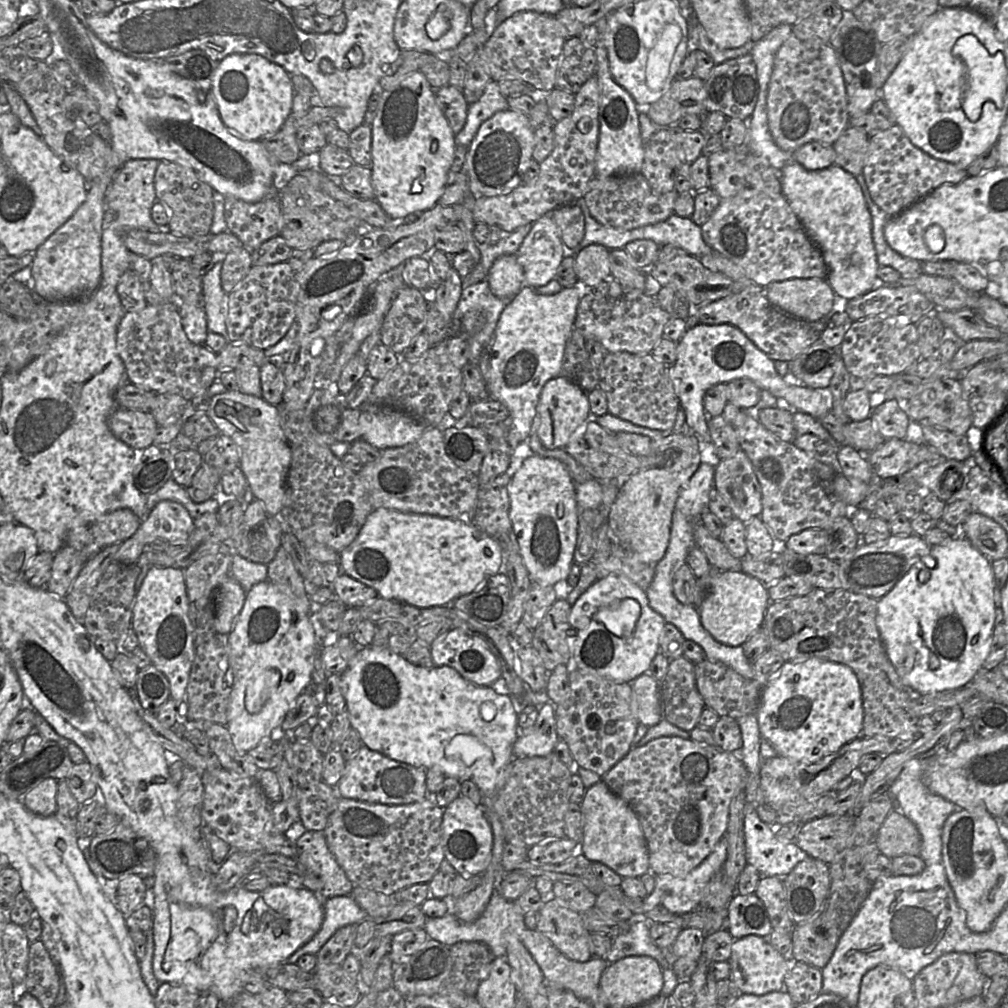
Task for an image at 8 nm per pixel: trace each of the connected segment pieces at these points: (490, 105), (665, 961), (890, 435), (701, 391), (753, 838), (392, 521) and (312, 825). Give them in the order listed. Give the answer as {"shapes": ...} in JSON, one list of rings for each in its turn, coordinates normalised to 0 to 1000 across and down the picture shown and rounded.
{"shapes":[[[[486,79],[476,98],[464,105],[463,117],[458,129],[451,134],[452,144],[464,146],[476,124],[492,111],[506,108],[492,80]]],[[[628,909],[628,913],[624,915],[624,923],[608,931],[605,944],[596,950],[608,955],[623,948],[644,948],[649,950],[658,961],[666,959],[661,942],[651,938],[645,931],[644,914]]],[[[888,396],[878,398],[865,407],[863,416],[878,437],[897,436],[903,415],[895,400]]],[[[691,321],[682,326],[676,336],[672,339],[672,354],[668,362],[664,363],[664,373],[669,383],[670,390],[674,396],[675,404],[679,407],[680,420],[688,428],[689,432],[699,438],[704,438],[702,417],[705,415],[698,406],[697,397],[699,390],[711,381],[721,381],[722,379],[734,376],[745,376],[755,387],[763,388],[768,394],[781,398],[782,406],[788,409],[797,409],[813,416],[821,410],[820,398],[809,386],[800,383],[785,382],[778,378],[769,367],[768,358],[758,349],[749,343],[741,333],[732,325],[723,321],[700,322]]],[[[740,796],[737,803],[741,857],[748,859],[756,869],[778,871],[793,855],[800,853],[803,849],[789,835],[777,836],[773,834],[768,822],[753,812],[750,801],[751,798]]],[[[374,504],[369,506],[369,508],[364,512],[363,517],[353,535],[344,544],[337,548],[337,554],[337,563],[339,567],[370,583],[376,592],[406,599],[414,603],[426,603],[447,601],[453,593],[470,587],[484,573],[495,568],[497,561],[497,542],[492,535],[477,528],[465,517],[458,517],[450,514],[439,514],[425,510],[398,508],[383,504]]],[[[319,774],[304,783],[296,781],[297,812],[301,820],[321,825],[336,793],[332,782]]]]}

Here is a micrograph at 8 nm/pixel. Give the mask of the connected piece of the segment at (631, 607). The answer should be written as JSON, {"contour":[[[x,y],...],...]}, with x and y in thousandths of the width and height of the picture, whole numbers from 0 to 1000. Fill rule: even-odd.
{"contour":[[[613,596],[596,601],[588,613],[596,617],[609,630],[624,631],[630,624],[636,610],[636,603],[627,596]]]}

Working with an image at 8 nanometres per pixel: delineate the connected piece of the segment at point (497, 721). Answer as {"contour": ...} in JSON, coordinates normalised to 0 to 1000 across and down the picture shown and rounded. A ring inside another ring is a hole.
{"contour":[[[368,641],[359,642],[354,649],[346,657],[345,663],[338,669],[338,685],[343,695],[343,704],[346,708],[348,721],[355,725],[359,738],[363,739],[366,743],[374,745],[387,753],[409,759],[417,762],[436,761],[437,764],[443,770],[454,773],[458,776],[460,774],[469,775],[475,782],[478,788],[478,796],[476,799],[484,812],[490,829],[488,852],[486,858],[478,868],[478,874],[474,880],[465,886],[450,892],[446,889],[439,891],[444,898],[444,906],[451,907],[456,913],[461,915],[469,915],[473,913],[481,904],[488,886],[490,885],[490,875],[492,867],[497,864],[498,846],[501,838],[501,825],[499,818],[496,814],[495,809],[490,802],[492,790],[500,779],[500,763],[509,754],[509,740],[515,730],[514,721],[514,701],[511,698],[511,693],[506,689],[495,688],[486,681],[476,681],[469,677],[460,674],[452,665],[444,661],[431,661],[428,663],[421,663],[413,661],[404,656],[399,650],[391,648],[386,643],[371,644]]]}

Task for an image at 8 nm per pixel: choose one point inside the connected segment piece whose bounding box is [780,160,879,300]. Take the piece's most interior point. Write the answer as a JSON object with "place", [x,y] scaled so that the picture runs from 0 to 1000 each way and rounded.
{"place":[822,201]}

